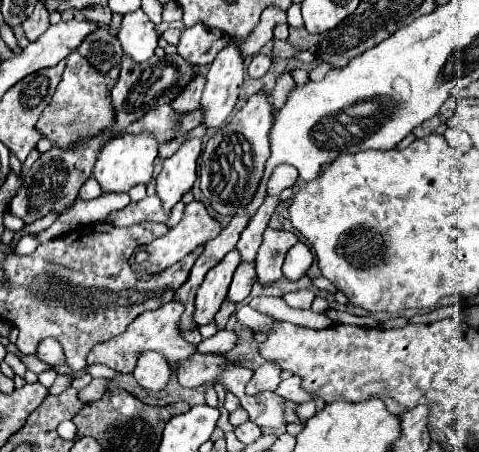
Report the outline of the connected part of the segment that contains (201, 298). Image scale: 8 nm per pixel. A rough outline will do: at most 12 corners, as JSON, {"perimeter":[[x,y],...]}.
{"perimeter":[[228,252],[204,278],[192,322],[210,324],[220,310],[232,274],[240,264]]}

